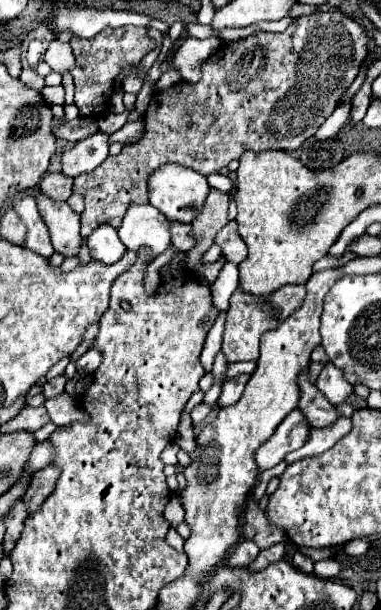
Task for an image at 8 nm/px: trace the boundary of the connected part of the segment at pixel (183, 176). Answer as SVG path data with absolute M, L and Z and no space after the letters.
M167 165L155 171L149 179L149 203L157 207L169 221L179 221L179 223L191 223L199 211L205 205L205 199L209 195L211 187L207 183L207 177L181 165Z

